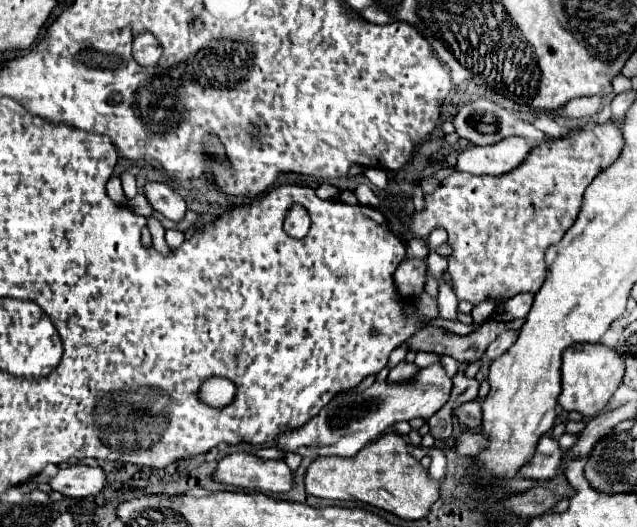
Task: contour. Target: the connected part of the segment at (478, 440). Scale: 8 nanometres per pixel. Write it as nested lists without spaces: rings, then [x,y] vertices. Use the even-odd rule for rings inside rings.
[[[465,430],[455,440],[455,448],[457,448],[459,454],[471,454],[471,456],[475,456],[485,446],[489,446],[489,438],[481,430]]]

